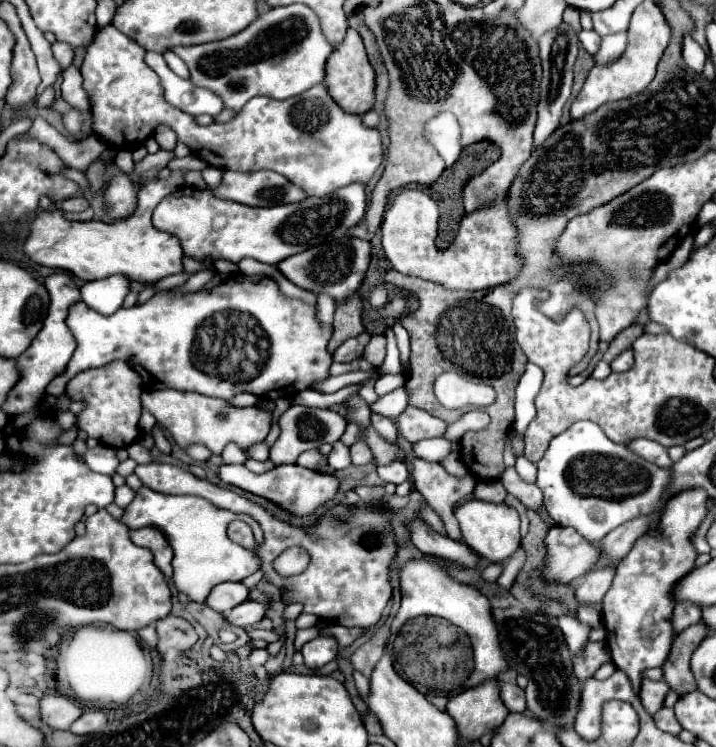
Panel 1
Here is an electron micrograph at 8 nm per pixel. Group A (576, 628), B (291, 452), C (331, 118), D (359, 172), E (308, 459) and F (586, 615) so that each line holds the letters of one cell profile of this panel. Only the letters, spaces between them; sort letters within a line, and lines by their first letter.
A
B
C D
E
F

